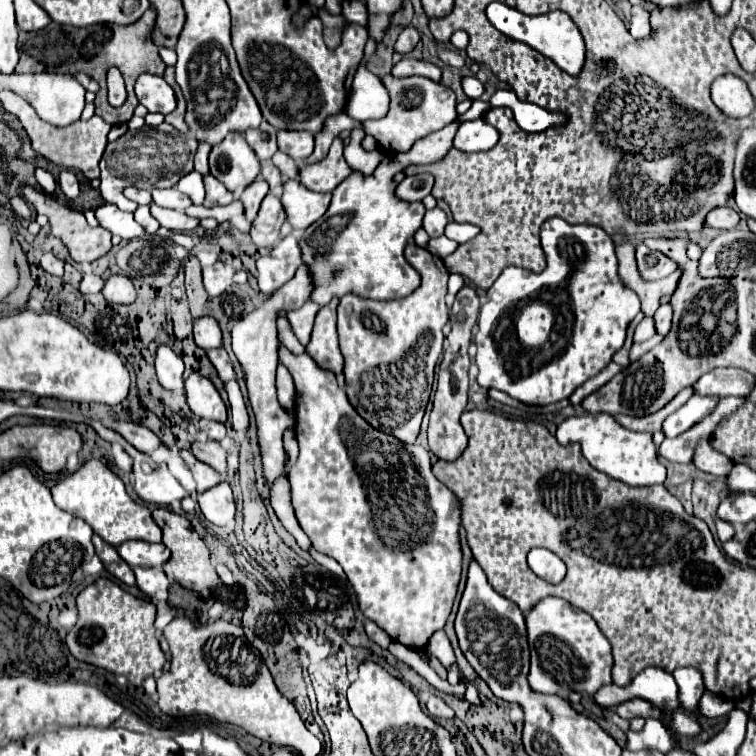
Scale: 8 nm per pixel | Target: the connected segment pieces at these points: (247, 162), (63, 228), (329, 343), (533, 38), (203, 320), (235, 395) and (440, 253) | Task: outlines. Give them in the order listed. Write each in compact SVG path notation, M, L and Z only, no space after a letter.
M228 133L226 139L210 151L210 173L234 193L250 185L258 171L260 161L242 133Z
M22 187L22 197L26 199L26 201L32 201L32 205L36 207L36 211L38 213L44 213L48 219L50 219L50 229L52 229L52 235L54 237L58 237L58 239L62 239L62 243L68 247L68 251L70 251L70 257L76 261L76 263L84 263L84 261L96 261L98 257L102 257L102 255L106 255L108 253L108 249L110 249L110 237L112 237L112 233L108 233L108 229L104 229L104 227L90 227L88 223L86 223L86 217L84 217L84 213L80 213L80 211L74 211L74 209L70 209L70 207L66 207L66 205L60 205L56 199L52 199L50 195L46 195L46 193L38 193L36 189L32 189L32 187Z
M332 301L318 311L310 343L306 345L306 353L316 361L316 365L320 369L340 375L344 361L342 361L342 353L338 349L336 305L338 305L338 301Z
M490 3L486 7L486 17L490 19L490 23L504 33L510 39L516 41L524 41L528 43L532 49L536 49L538 53L542 53L544 57L552 59L560 69L564 69L568 75L578 77L584 69L584 41L576 29L576 25L572 23L572 19L568 14L556 10L544 15L530 16L522 15L520 11L504 5L504 3Z
M210 315L194 319L194 341L202 349L212 349L220 347L222 343L222 333L218 327L218 321Z
M226 381L224 383L224 389L226 389L228 401L230 401L230 411L228 411L230 425L232 425L234 431L244 433L246 427L248 427L248 413L246 413L246 405L244 405L240 387L238 387L236 381Z
M436 237L436 239L430 239L428 241L428 245L426 245L426 249L432 253L432 255L436 255L436 257L448 257L450 253L454 253L454 249L458 247L458 243L456 241L450 241L448 237Z

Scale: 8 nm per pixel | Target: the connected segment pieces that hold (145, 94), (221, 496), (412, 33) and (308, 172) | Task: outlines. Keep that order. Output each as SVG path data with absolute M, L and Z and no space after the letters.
M142 73L134 85L138 101L150 111L150 113L162 113L168 115L176 109L176 95L172 87L158 75Z
M222 481L216 487L200 493L198 503L200 503L200 509L202 509L204 517L210 523L220 525L220 527L230 523L234 519L234 515L236 515L232 489L230 489L230 485L226 481Z
M408 25L408 27L404 27L404 31L400 33L400 37L398 37L396 45L394 45L394 51L400 53L400 55L406 55L406 53L410 53L410 51L416 47L418 41L420 41L418 29L416 29L414 25Z
M334 139L330 153L320 163L304 163L300 167L300 183L310 191L334 191L348 175L350 167L342 157L342 141Z

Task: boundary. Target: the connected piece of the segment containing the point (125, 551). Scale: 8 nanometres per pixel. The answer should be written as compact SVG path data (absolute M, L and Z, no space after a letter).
M124 541L118 553L130 567L162 567L170 557L170 551L162 543L154 545L146 541Z

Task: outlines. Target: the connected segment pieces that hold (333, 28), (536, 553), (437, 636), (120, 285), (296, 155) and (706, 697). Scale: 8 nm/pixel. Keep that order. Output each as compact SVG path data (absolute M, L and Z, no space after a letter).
M324 9L318 11L318 17L320 17L322 23L324 23L324 41L326 41L326 45L328 45L328 47L336 47L336 45L340 43L340 31L342 31L346 19L344 19L342 15L334 17L334 15L326 13Z
M532 549L528 553L528 567L544 581L560 583L566 575L566 565L548 549Z
M444 631L434 633L432 641L428 643L428 651L430 651L430 655L434 655L434 657L436 657L436 659L446 667L446 669L450 669L452 665L456 665L454 651L452 651L450 641L448 641L448 637L446 637Z
M112 275L104 289L102 289L104 297L110 303L122 303L122 305L130 305L136 301L136 287L134 283L126 277L126 275Z
M278 131L278 149L296 163L310 157L314 151L314 135L310 131Z
M704 691L698 707L696 707L696 713L700 717L708 717L708 719L714 719L714 717L722 717L722 715L728 715L730 711L734 709L734 703L724 699L724 697L718 697L716 693L712 691Z

